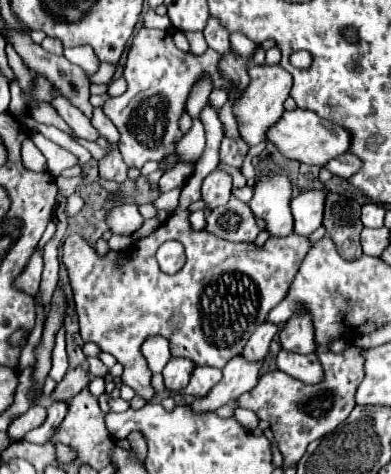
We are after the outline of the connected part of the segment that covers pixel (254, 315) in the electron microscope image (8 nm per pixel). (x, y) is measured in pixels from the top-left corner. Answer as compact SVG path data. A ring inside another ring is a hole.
M205 105L199 119L205 127L207 145L197 161L195 173L181 191L175 215L153 235L139 241L121 267L117 265L115 251L99 257L87 241L63 241L63 263L69 271L83 341L93 341L101 351L111 353L117 363L123 365L121 381L145 401L155 397L151 371L141 353L141 345L147 337L163 335L169 341L172 356L223 369L231 357L243 351L251 331L255 331L255 327L267 319L269 311L287 295L301 261L315 245L309 237L291 233L287 239L267 239L267 243L257 249L253 243L217 239L205 229L191 231L187 205L199 201L199 183L217 167L219 143L223 139L215 107ZM167 239L183 243L187 255L187 263L175 275L163 273L155 259L159 245Z

